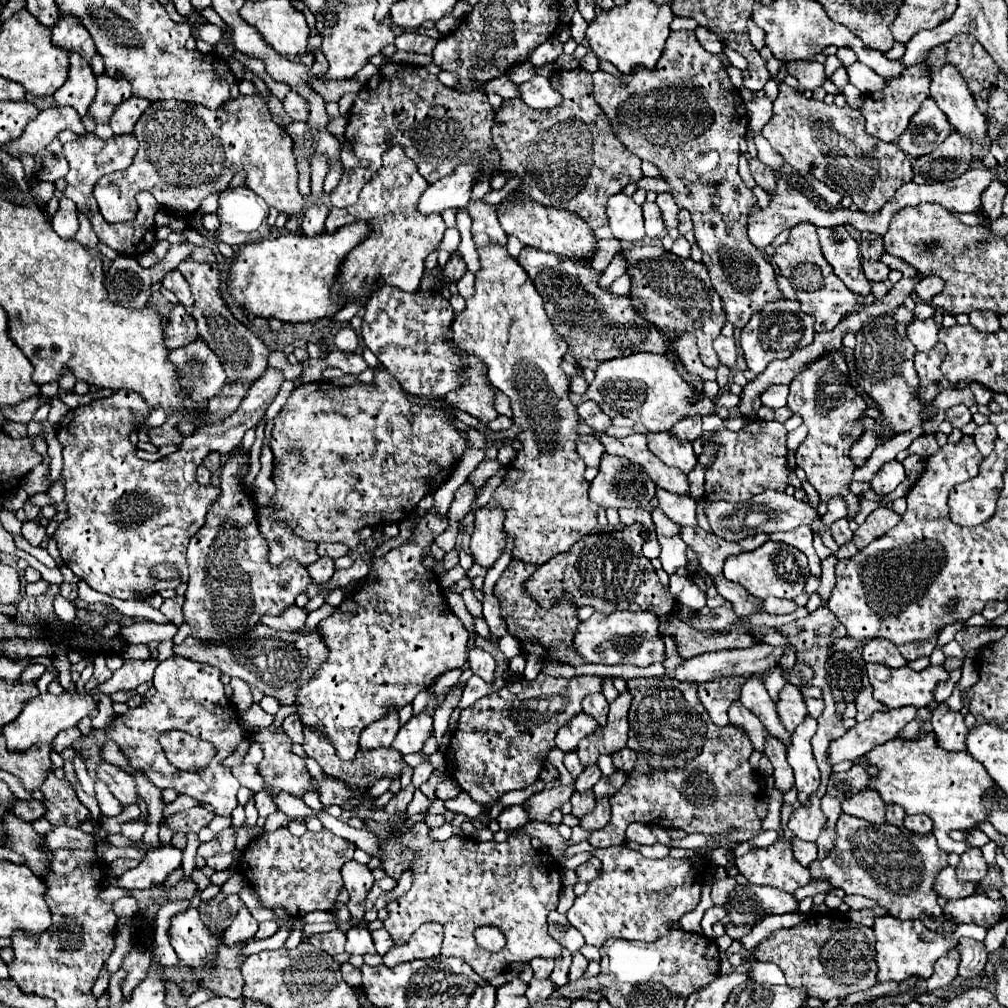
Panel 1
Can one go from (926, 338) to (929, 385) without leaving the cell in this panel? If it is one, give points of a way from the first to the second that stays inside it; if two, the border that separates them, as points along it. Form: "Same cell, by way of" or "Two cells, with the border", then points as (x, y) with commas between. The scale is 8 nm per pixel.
Two cells, with the border (917, 352), (931, 351), (939, 342)

